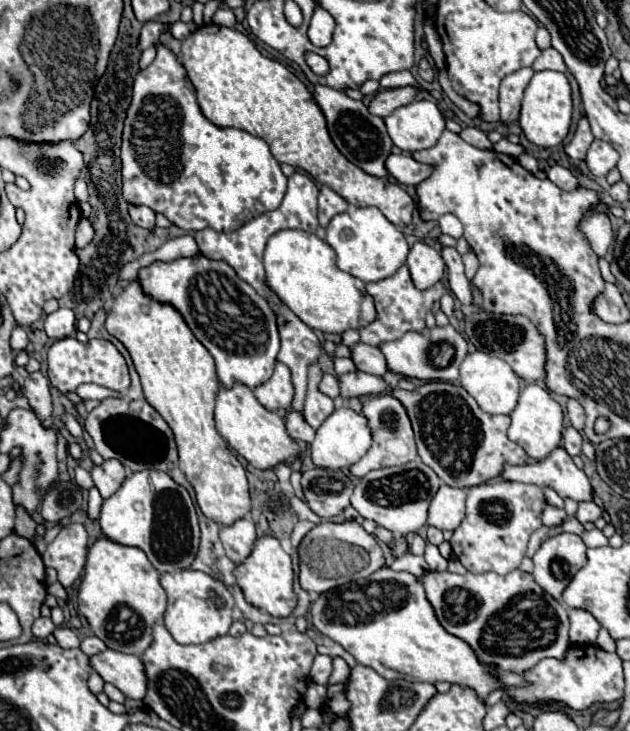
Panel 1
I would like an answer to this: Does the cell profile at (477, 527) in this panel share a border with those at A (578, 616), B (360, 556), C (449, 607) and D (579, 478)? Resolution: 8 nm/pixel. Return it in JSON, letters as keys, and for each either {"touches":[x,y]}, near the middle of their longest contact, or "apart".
{"A":"apart","B":"apart","C":{"touches":[490,571]},"D":{"touches":[521,482]}}

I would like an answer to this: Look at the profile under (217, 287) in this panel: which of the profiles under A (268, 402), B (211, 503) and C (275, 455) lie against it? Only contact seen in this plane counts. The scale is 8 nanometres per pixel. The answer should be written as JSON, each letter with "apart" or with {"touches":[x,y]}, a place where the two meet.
{"A":{"touches":[268,379]},"B":{"touches":[186,326]},"C":{"touches":[236,383]}}

